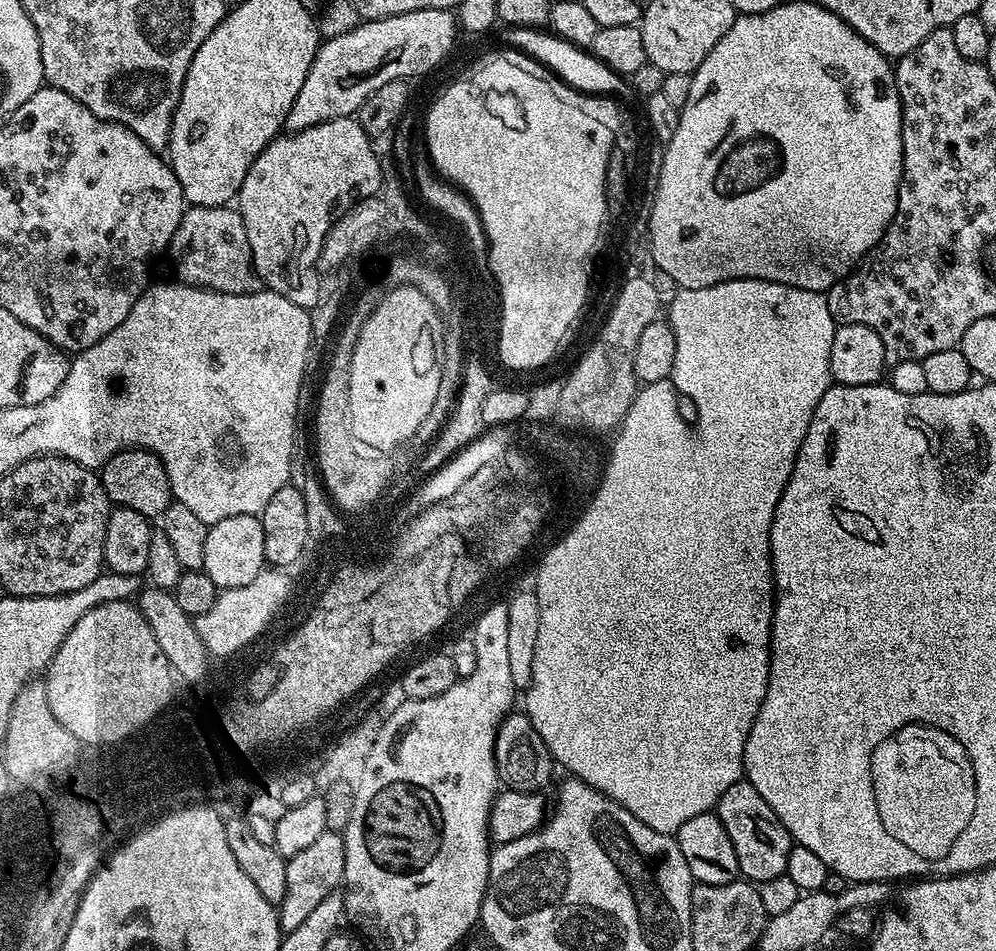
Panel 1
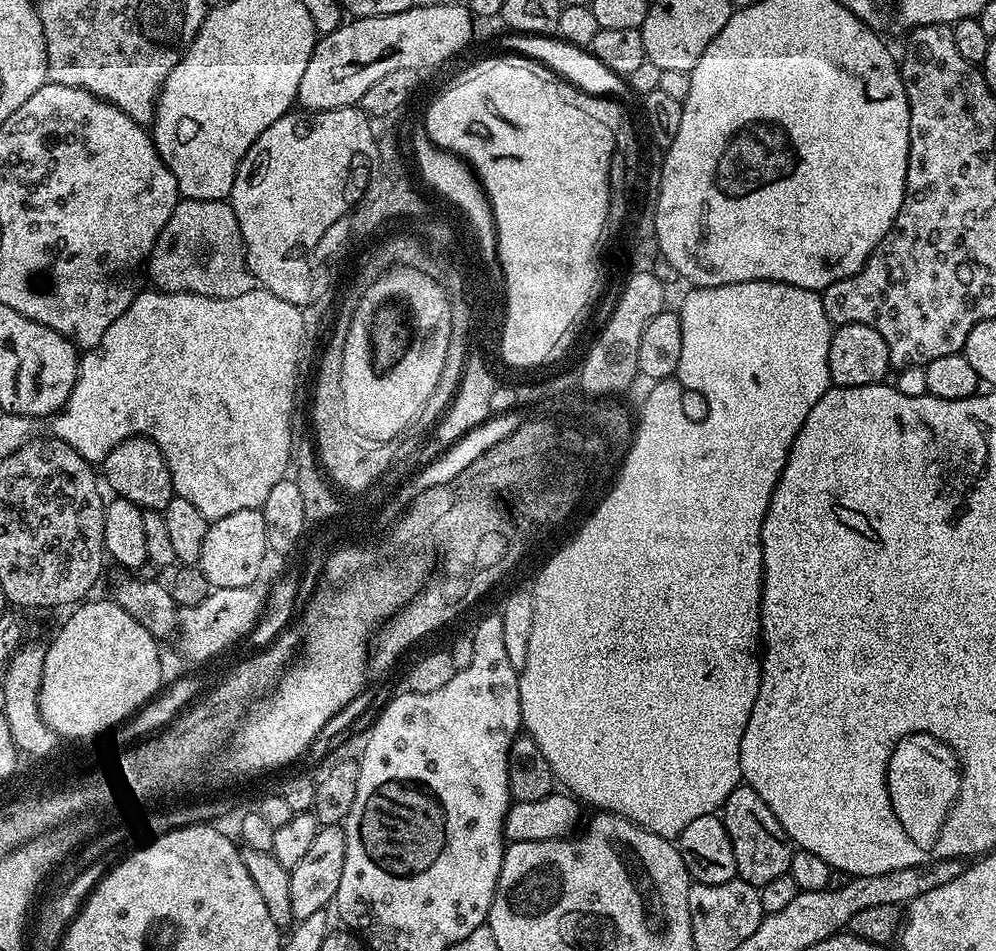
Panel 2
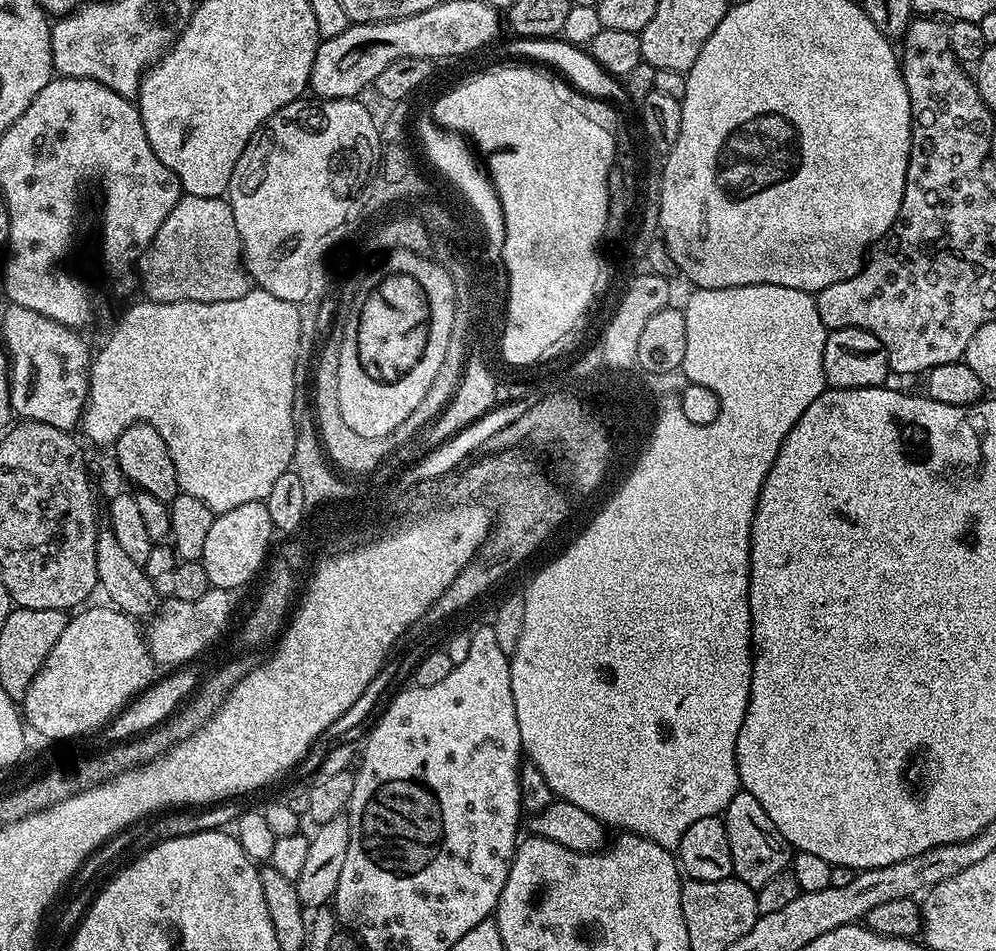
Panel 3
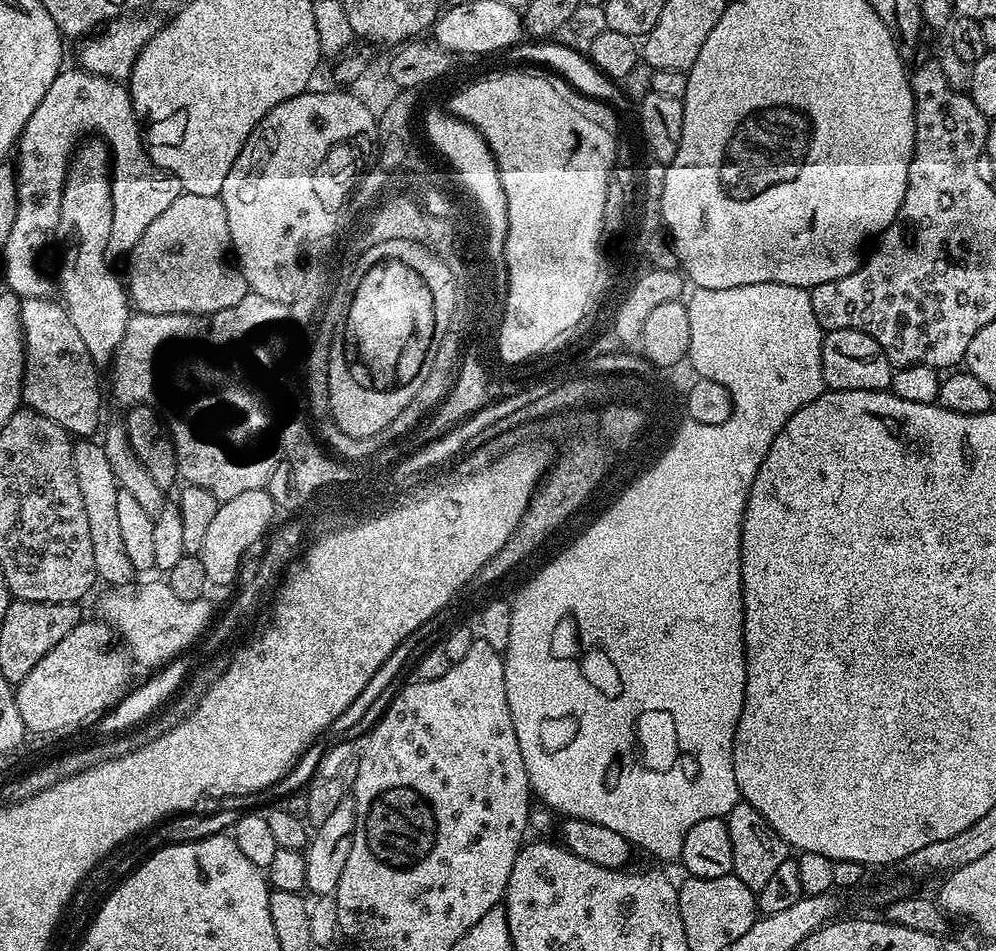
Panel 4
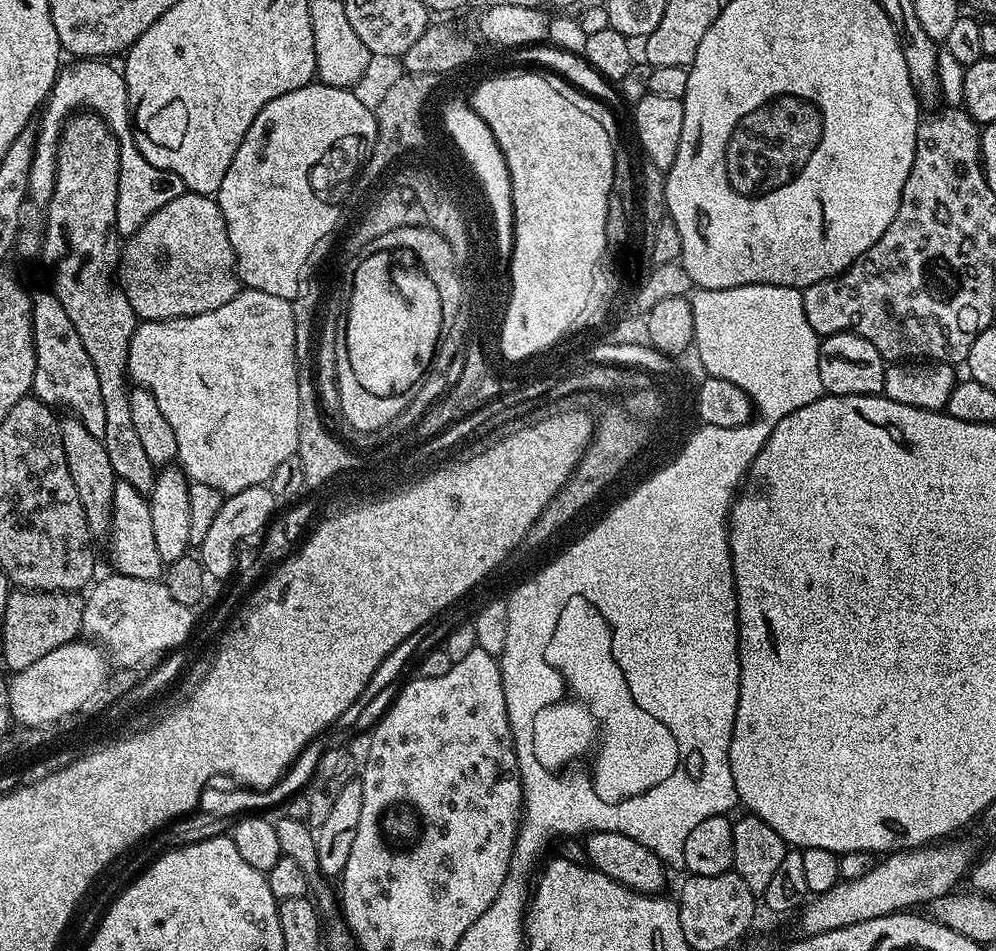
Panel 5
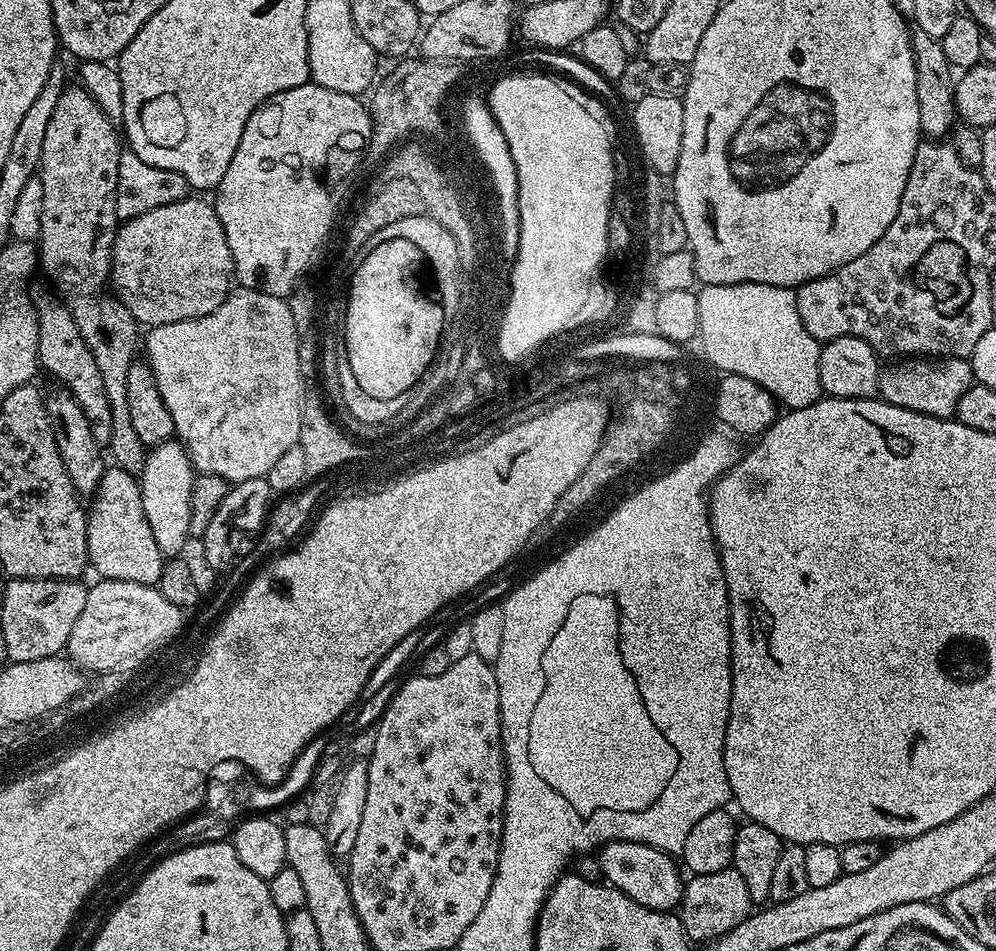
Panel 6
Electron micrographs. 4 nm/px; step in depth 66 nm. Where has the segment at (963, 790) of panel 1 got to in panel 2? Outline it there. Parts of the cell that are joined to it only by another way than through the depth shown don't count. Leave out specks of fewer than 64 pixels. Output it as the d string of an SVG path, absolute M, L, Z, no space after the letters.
M915 732L914 734L910 734L909 736L903 736L899 742L894 746L894 750L890 754L890 758L888 759L888 775L886 777L888 782L888 802L891 807L897 810L903 810L903 808L909 808L912 813L909 814L908 820L906 819L906 824L909 829L916 830L916 827L920 824L920 816L916 811L919 808L941 808L941 810L947 810L952 807L953 804L956 803L956 795L960 792L960 762L956 759L955 752L952 751L952 748L946 742L942 742L938 738L934 738L930 734L926 734L925 732Z

